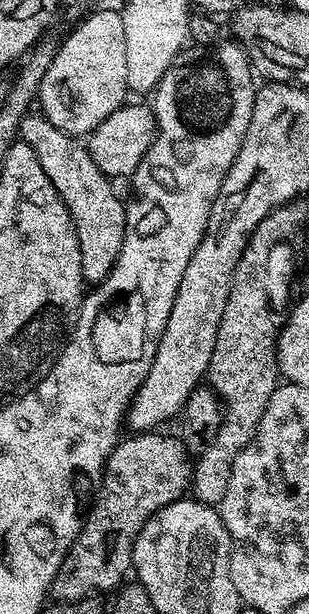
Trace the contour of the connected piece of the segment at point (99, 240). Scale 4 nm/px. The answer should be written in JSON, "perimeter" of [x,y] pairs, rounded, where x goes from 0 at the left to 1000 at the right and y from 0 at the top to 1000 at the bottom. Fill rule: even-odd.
{"perimeter":[[[94,182],[61,202],[61,225],[107,248],[146,277],[146,287],[184,306],[210,339],[243,366],[249,397],[262,397],[262,443],[272,461],[337,459],[372,435],[392,397],[405,391],[411,339],[401,324],[372,318],[362,292],[333,283],[298,261],[278,236],[246,220],[214,218],[168,202],[133,182]]]}

